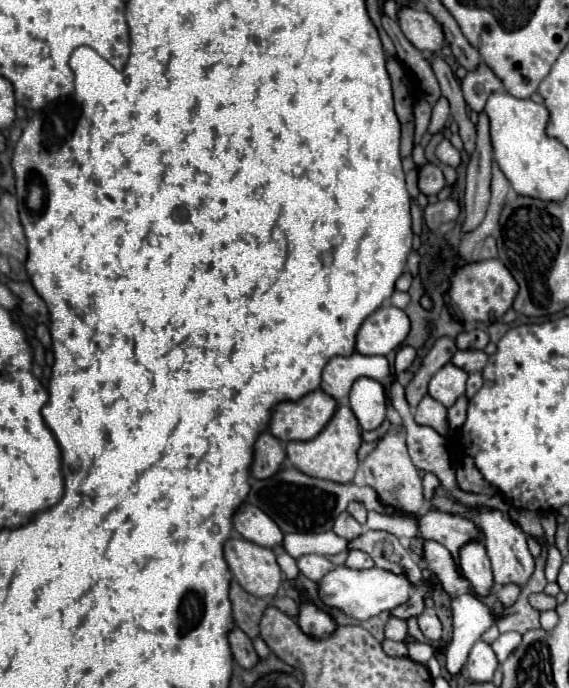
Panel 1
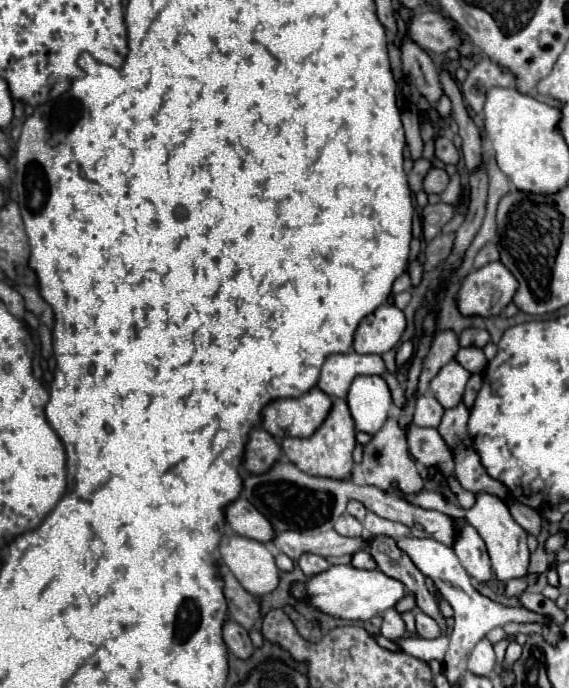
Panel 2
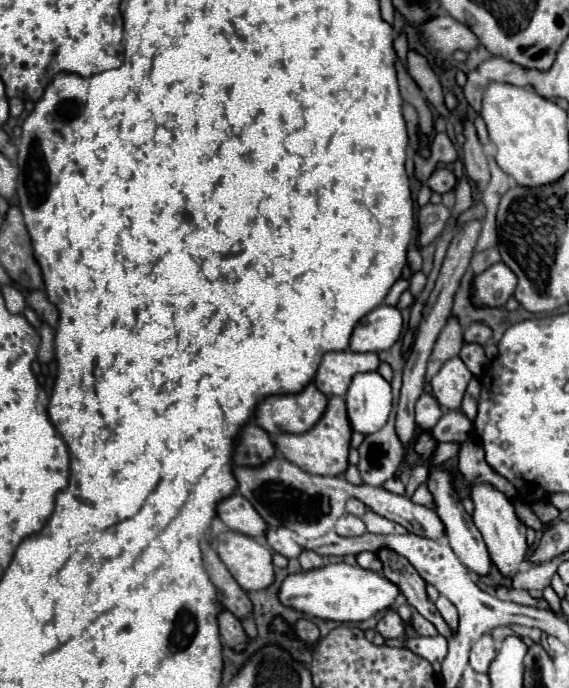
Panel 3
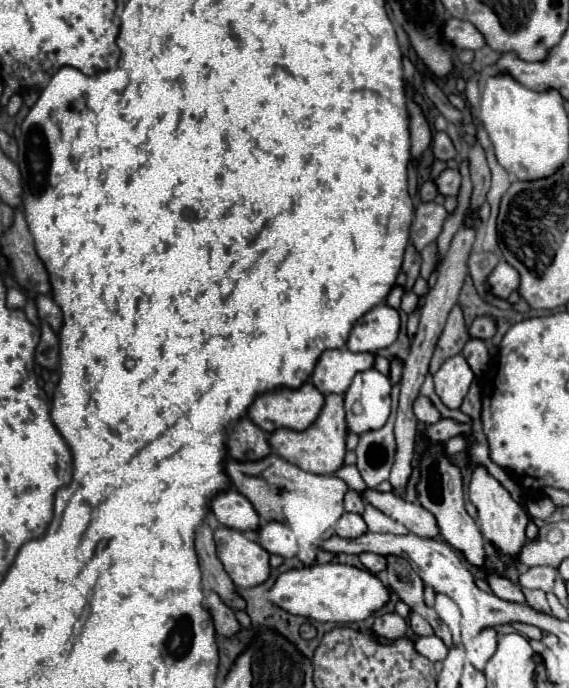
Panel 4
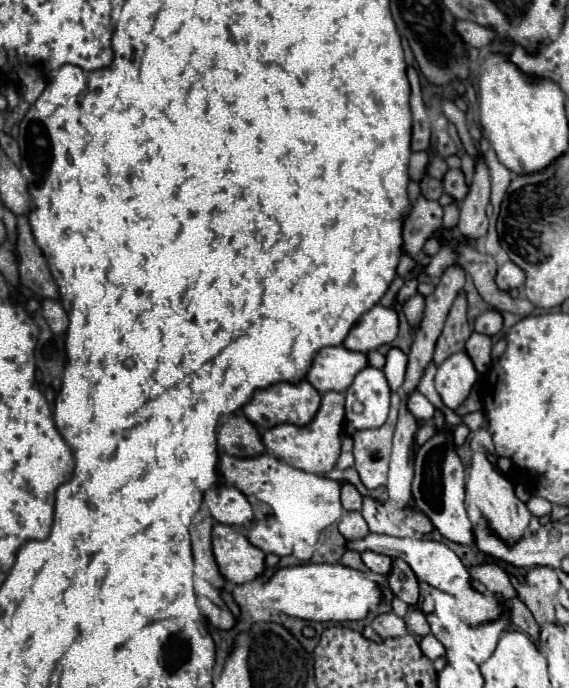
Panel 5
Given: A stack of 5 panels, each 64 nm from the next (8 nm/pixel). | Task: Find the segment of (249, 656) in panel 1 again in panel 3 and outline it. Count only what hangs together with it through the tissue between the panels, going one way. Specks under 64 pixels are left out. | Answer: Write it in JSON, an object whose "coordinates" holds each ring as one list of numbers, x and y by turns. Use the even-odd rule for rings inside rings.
{"coordinates":[[226,608,218,614,218,626,220,626,220,636,226,642,226,646,234,650,242,650,246,646,246,632,240,620]]}

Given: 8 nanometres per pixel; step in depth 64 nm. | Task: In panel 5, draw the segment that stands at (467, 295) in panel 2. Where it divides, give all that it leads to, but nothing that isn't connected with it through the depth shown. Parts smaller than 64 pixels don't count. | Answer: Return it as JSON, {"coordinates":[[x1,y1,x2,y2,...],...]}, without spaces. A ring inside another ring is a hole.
{"coordinates":[[506,262,504,266,498,268,496,284,504,292,508,292,512,288,522,288,524,286,524,270,512,262]]}

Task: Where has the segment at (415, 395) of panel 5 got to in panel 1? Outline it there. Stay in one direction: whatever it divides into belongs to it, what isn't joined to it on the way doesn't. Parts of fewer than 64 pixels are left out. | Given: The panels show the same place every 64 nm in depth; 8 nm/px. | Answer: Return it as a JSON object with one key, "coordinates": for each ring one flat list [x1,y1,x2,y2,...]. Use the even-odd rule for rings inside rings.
{"coordinates":[[424,396,420,400,420,404,414,408,414,420,422,426,430,426,434,428,438,434,446,436,448,432,448,422,446,422,446,408,434,400,432,396]]}

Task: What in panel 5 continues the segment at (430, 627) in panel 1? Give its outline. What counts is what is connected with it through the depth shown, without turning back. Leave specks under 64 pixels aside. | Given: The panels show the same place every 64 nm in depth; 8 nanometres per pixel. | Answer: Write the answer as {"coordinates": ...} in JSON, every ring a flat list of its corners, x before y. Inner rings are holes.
{"coordinates":[[410,608,404,620,406,620,408,630,414,632,416,636,426,636,426,634,430,634,430,626,428,626,428,622,426,622,426,616,424,616,418,608]]}

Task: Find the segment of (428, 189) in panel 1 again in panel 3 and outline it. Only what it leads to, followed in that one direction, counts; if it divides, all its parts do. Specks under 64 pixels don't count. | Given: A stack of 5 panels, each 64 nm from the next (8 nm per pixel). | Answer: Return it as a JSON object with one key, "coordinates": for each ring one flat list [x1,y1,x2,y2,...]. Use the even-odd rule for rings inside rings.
{"coordinates":[[438,168,434,170,434,174,428,178,428,186,432,192,438,192,438,194,446,194,450,190,454,190,458,184,456,176,452,170,448,168]]}

